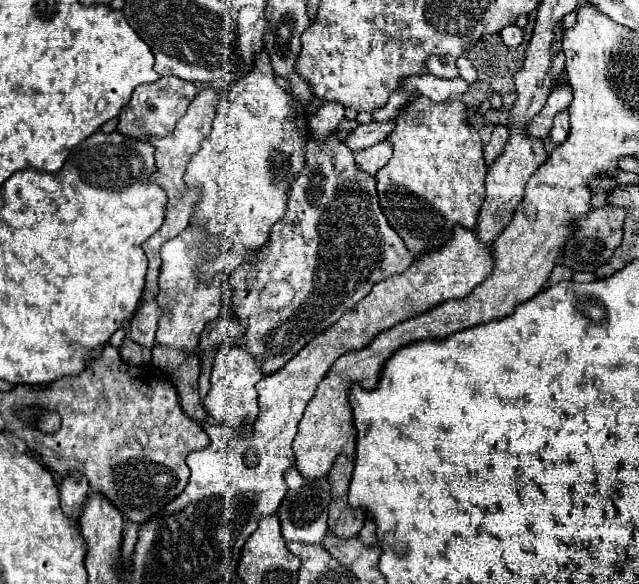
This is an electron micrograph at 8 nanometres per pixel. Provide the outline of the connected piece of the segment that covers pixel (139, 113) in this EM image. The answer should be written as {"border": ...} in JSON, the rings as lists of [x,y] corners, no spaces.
{"border":[[[160,78],[154,84],[142,84],[132,92],[130,102],[122,108],[118,116],[118,126],[116,130],[124,136],[136,138],[136,140],[152,140],[154,136],[170,136],[176,122],[184,116],[186,108],[198,94],[196,86],[192,82],[180,80],[180,78]]]}

